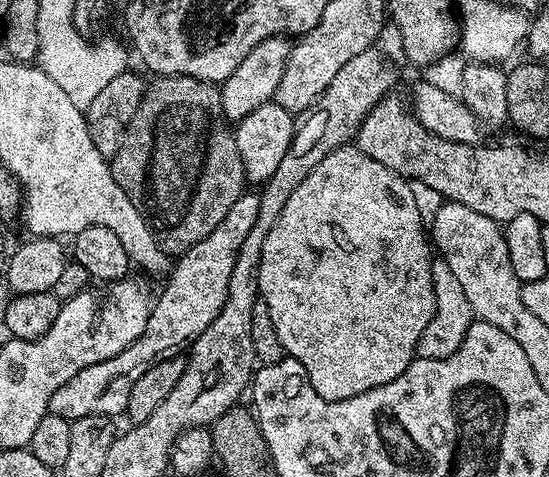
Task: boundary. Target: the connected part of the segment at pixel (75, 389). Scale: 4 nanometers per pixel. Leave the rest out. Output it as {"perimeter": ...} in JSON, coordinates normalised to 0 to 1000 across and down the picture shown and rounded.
{"perimeter":[[[459,398],[446,400],[434,423],[419,432],[412,457],[404,457],[404,465],[397,465],[397,474],[390,474],[390,482],[383,482],[368,507],[326,530],[322,545],[328,547],[311,556],[297,589],[299,606],[284,639],[275,639],[266,692],[259,692],[259,700],[251,700],[251,709],[244,709],[244,717],[230,725],[222,742],[208,742],[208,751],[193,751],[193,759],[157,767],[157,776],[142,776],[128,801],[113,801],[113,809],[91,826],[89,866],[129,883],[158,872],[211,876],[217,864],[220,870],[237,843],[237,818],[244,818],[244,801],[251,801],[251,792],[259,792],[259,784],[266,784],[266,776],[273,776],[273,767],[288,757],[330,744],[404,650],[428,541],[441,507],[463,476],[472,432],[472,409]]]}

